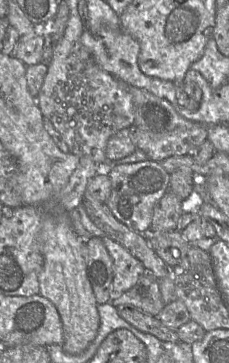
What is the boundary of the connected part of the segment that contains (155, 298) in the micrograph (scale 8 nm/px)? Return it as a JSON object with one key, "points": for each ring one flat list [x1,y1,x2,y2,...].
{"points":[[145,273,132,288,108,303,113,307,132,306,154,317,165,306,161,299,158,280,149,273]]}

